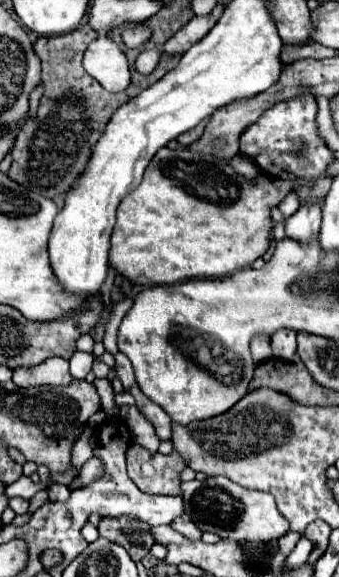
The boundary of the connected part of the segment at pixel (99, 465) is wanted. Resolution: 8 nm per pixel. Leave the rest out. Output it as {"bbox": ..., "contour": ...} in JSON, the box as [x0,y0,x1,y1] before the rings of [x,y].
{"bbox":[69,457,104,490],"contour":[[[97,457],[90,458],[81,468],[80,475],[69,485],[70,490],[83,487],[104,472],[104,464]]]}

